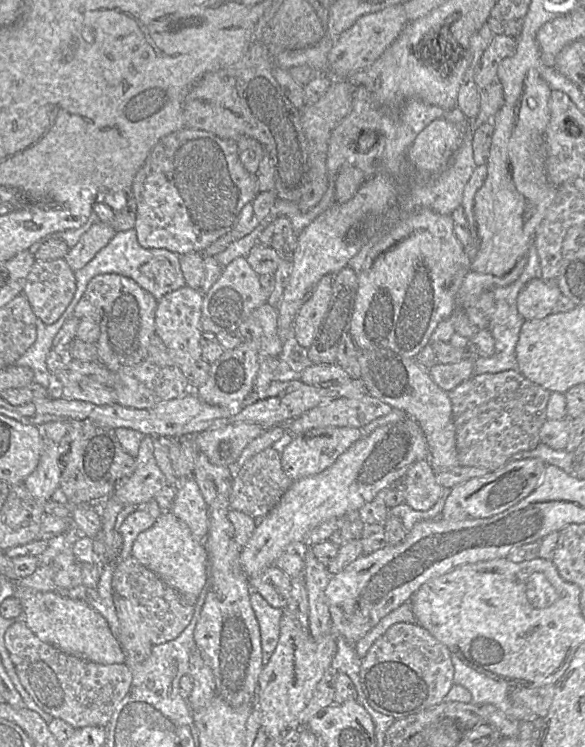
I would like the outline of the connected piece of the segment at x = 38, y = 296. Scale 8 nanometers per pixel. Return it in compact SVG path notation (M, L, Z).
M61 259L38 261L33 264L22 294L28 299L35 316L46 325L55 323L72 301L76 291L74 271Z

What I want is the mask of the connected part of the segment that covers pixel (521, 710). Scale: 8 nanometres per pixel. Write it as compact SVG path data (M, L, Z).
M451 653L451 661L454 667L454 684L466 688L475 705L493 705L506 715L521 721L533 722L539 717L526 707L513 705L509 698L511 687L507 683L492 679L467 666L454 653Z

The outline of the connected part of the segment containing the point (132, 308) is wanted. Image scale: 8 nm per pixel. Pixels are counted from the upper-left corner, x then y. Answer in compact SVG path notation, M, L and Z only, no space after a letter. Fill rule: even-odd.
M116 273L93 277L77 303L73 316L98 324L100 335L96 341L97 362L115 373L142 362L147 355L150 338L155 334L156 298L142 289L133 279Z

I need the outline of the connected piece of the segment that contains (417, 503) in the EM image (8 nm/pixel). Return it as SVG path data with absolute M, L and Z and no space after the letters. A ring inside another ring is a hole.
M428 459L415 462L403 477L403 483L406 487L405 502L418 511L429 510L439 500L443 491L443 487L438 483L436 473Z

